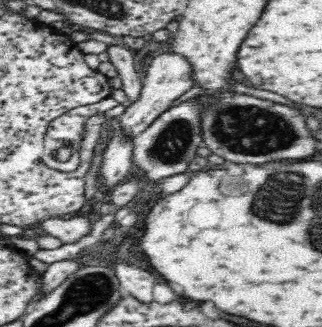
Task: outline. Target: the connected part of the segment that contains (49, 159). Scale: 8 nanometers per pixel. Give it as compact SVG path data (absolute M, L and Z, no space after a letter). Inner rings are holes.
M109 96L97 103L79 106L60 115L49 123L45 139L36 155L52 169L61 172L75 171L80 164L80 147L86 132L87 120L95 114L105 113L118 105L119 102ZM63 141L71 143L73 147L72 155L66 161L61 161L56 156Z

